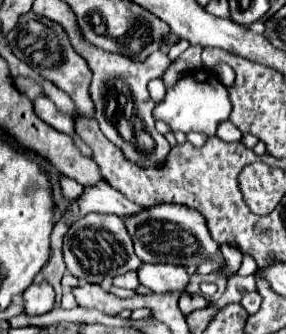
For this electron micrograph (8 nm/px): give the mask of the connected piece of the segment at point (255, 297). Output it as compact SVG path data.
M251 292L251 294L247 294L247 298L241 300L241 304L247 308L249 314L255 314L261 308L261 302L263 302L263 298L259 292Z

